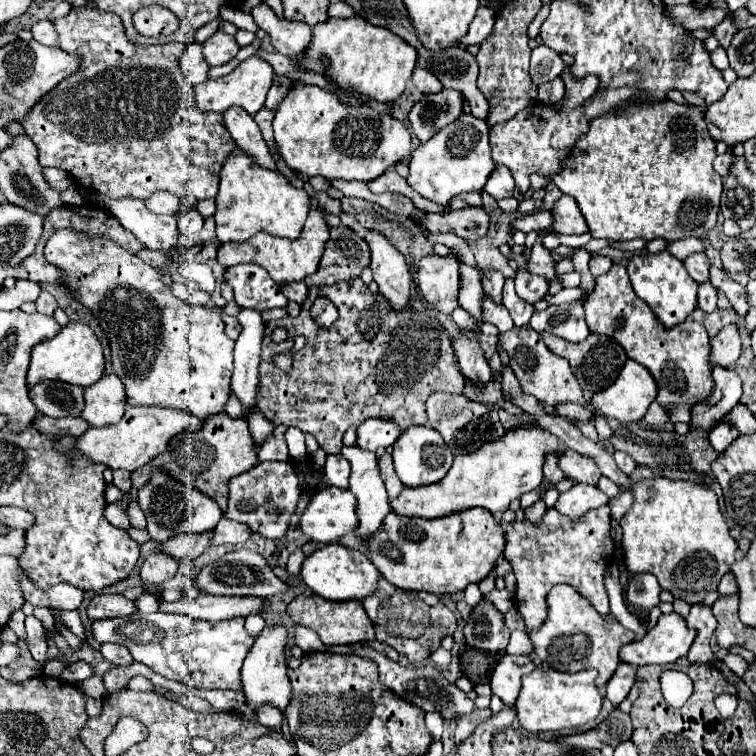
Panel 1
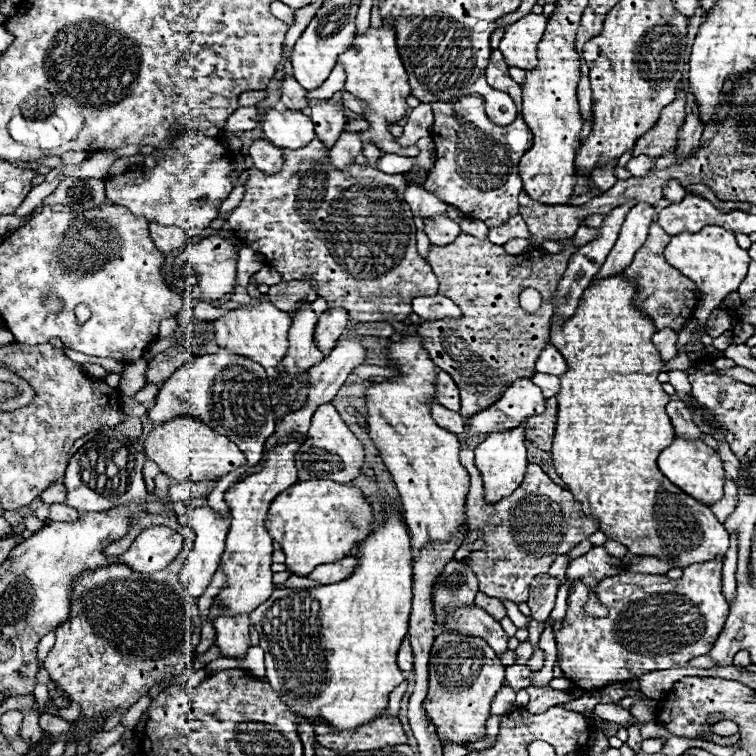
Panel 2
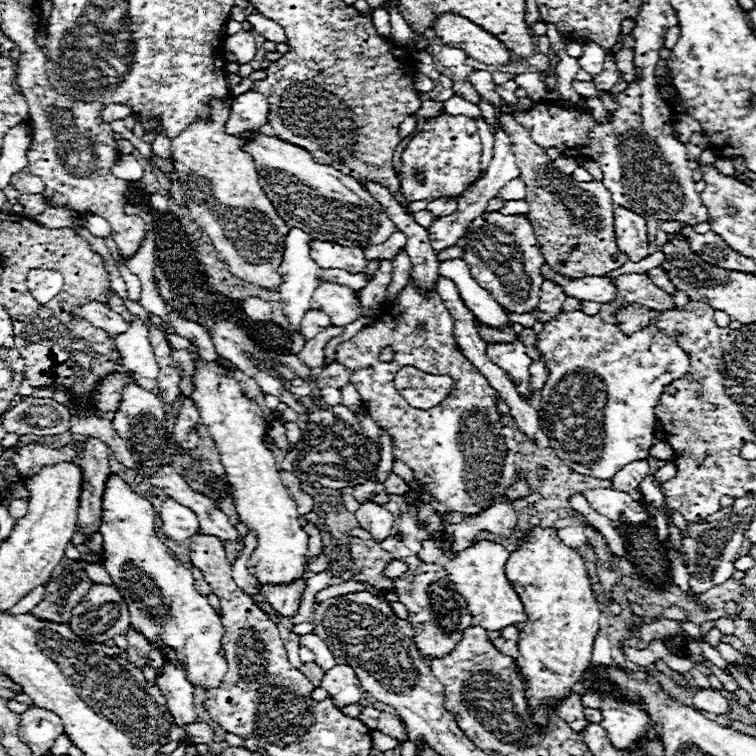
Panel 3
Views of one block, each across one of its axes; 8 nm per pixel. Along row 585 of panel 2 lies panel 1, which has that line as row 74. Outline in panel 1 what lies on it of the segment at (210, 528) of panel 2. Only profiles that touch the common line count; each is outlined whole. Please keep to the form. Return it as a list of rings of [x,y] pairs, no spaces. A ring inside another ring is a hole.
[[[190,42],[186,52],[183,52],[180,57],[179,64],[182,74],[190,86],[196,86],[196,84],[208,80],[210,66],[202,60],[202,44]]]

